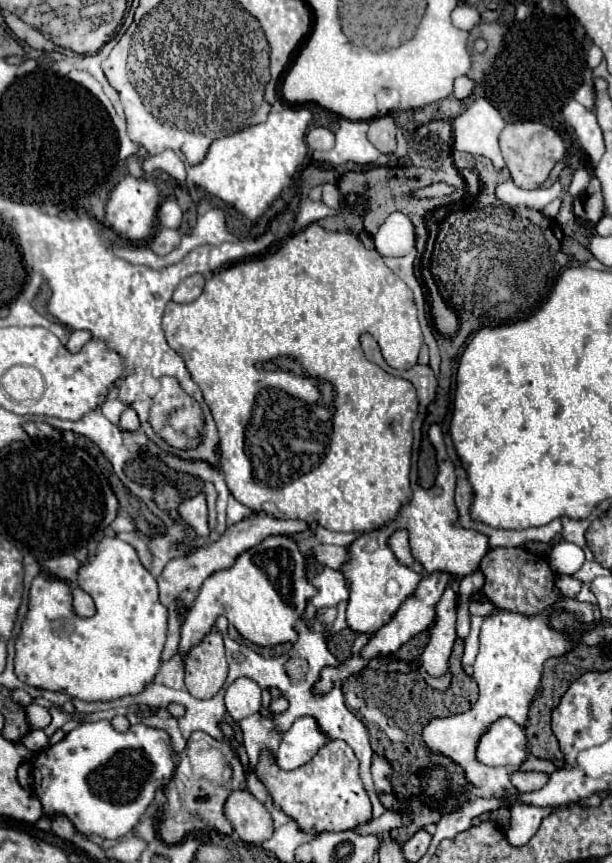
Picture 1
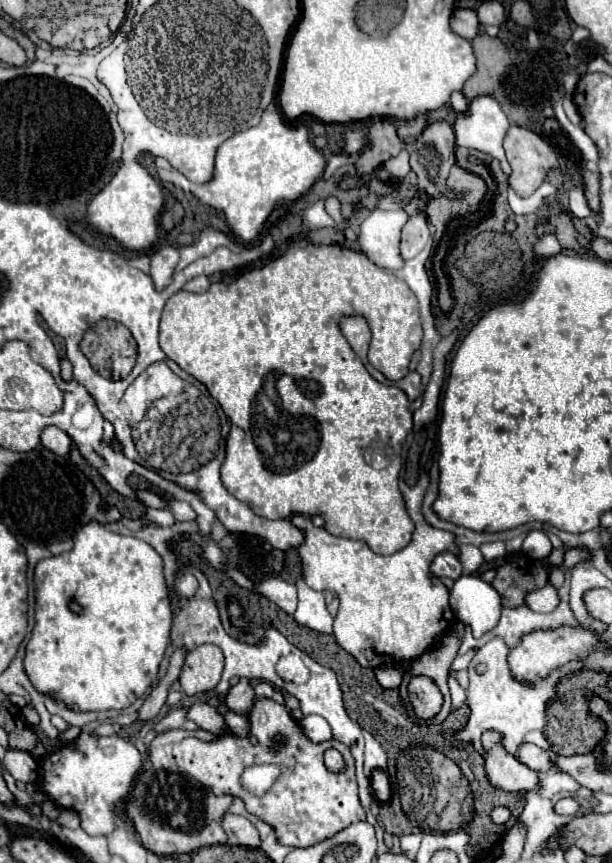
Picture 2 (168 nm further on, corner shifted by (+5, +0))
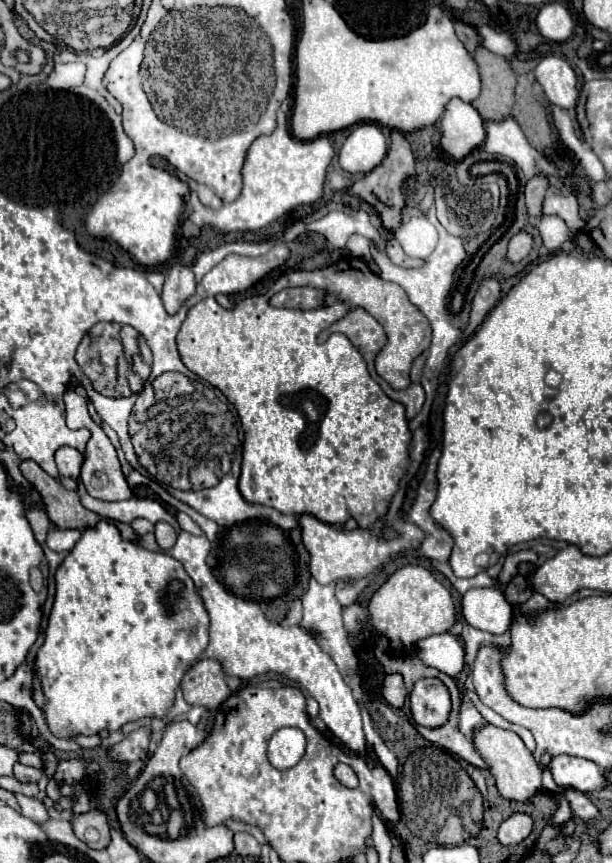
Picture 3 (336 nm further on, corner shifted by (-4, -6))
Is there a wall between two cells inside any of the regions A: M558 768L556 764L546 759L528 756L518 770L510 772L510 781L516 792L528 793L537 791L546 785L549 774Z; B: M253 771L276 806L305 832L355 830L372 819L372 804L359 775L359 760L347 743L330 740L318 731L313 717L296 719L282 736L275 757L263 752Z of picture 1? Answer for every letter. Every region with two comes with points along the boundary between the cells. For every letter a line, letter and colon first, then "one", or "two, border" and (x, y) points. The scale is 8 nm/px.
A: two, border (518, 770), (542, 771), (548, 774)
B: two, border (329, 739), (307, 762), (291, 770), (283, 770), (278, 766), (275, 762), (275, 757)

